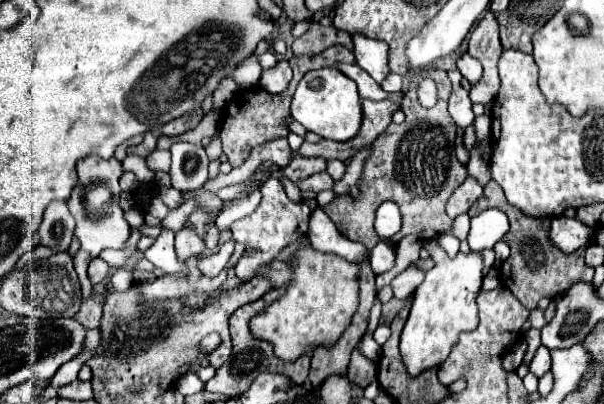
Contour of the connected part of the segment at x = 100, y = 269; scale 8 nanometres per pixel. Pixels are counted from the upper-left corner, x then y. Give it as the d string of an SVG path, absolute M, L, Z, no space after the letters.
M97 257L97 261L91 259L91 263L89 263L89 279L91 279L91 283L93 285L103 283L103 281L107 281L107 277L109 277L109 265L99 257Z

